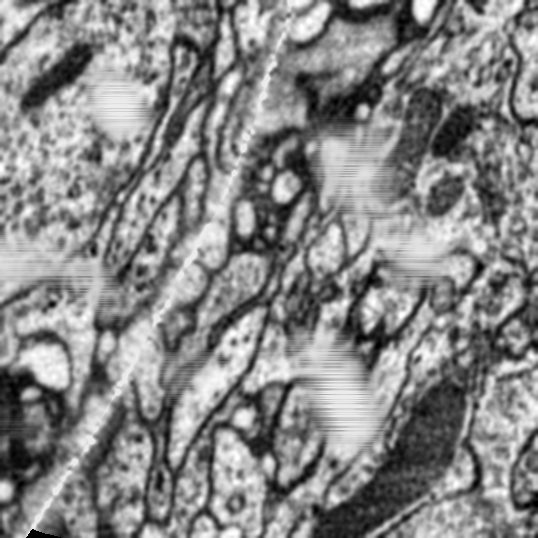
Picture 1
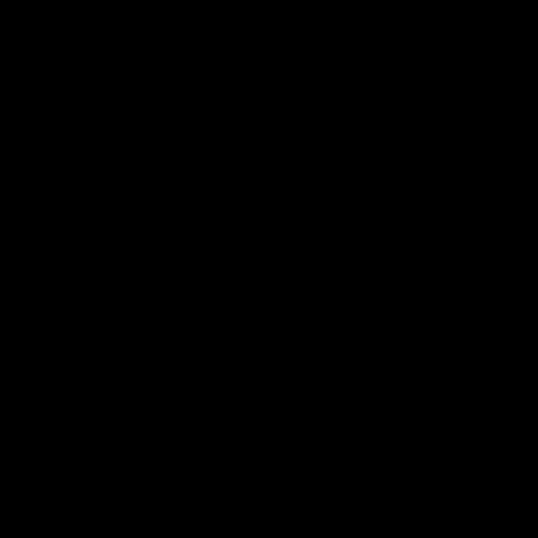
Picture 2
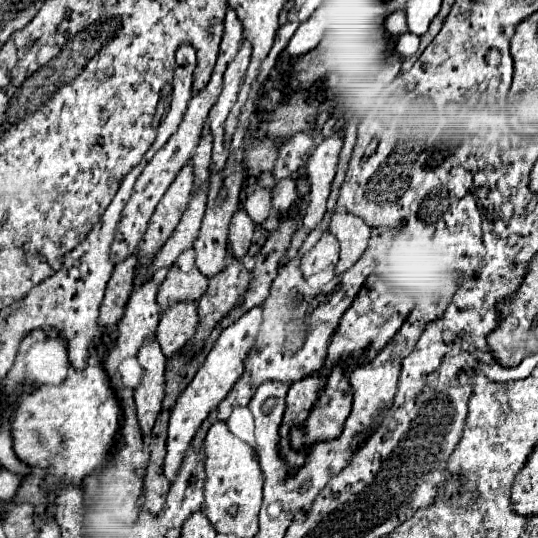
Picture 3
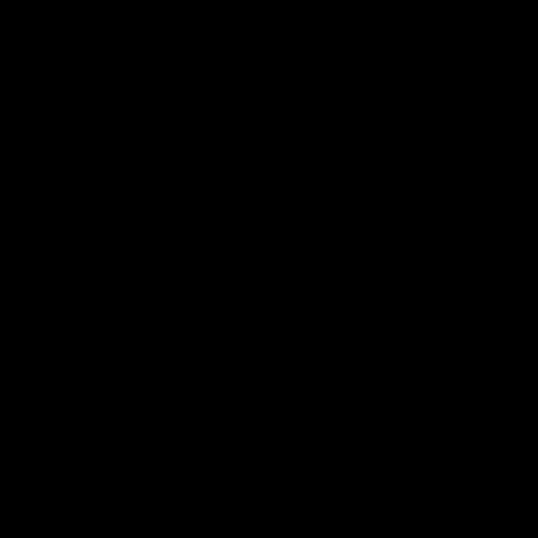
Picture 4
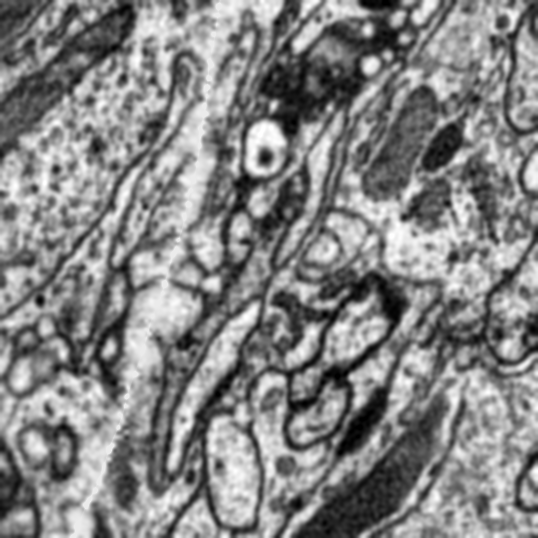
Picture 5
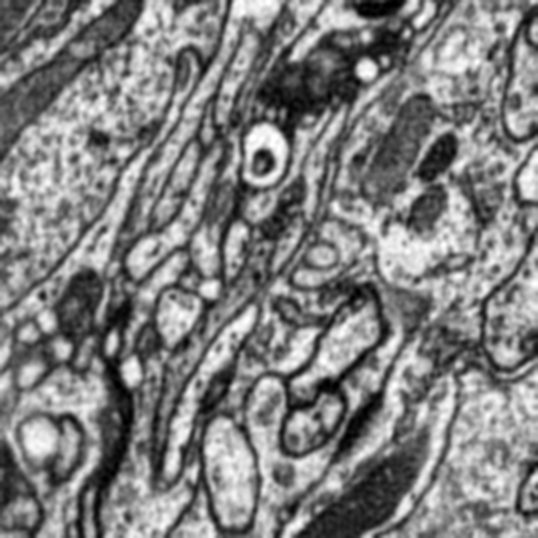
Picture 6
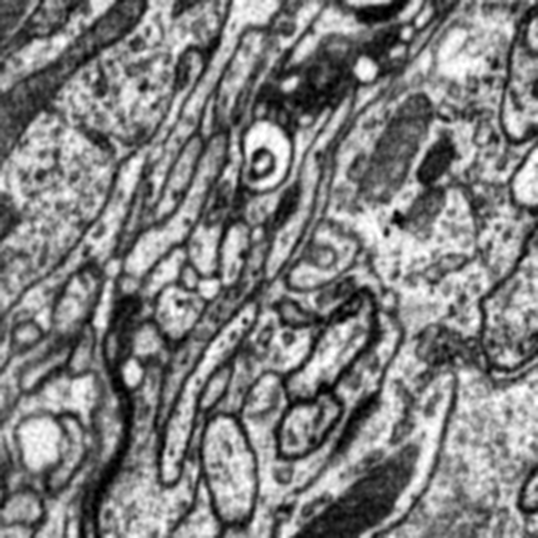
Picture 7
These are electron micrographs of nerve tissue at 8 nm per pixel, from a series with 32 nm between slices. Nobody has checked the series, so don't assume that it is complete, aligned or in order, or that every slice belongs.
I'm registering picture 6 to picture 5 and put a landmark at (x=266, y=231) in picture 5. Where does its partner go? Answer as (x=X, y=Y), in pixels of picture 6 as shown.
(x=264, y=237)

